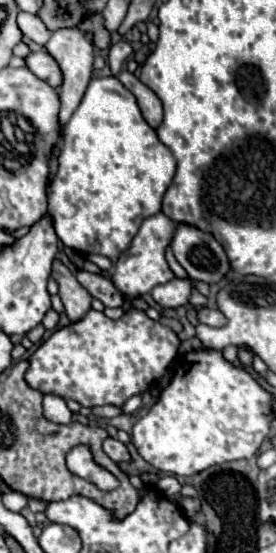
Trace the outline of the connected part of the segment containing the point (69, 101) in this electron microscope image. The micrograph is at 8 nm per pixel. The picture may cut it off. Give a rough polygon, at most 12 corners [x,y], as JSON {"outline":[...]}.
{"outline":[[78,28],[44,44],[62,70],[60,138],[92,78],[94,48]]}

